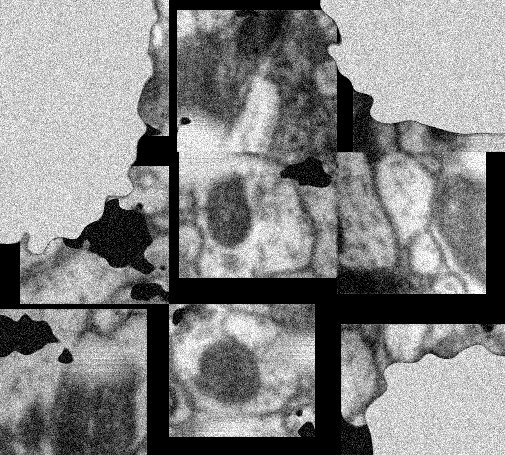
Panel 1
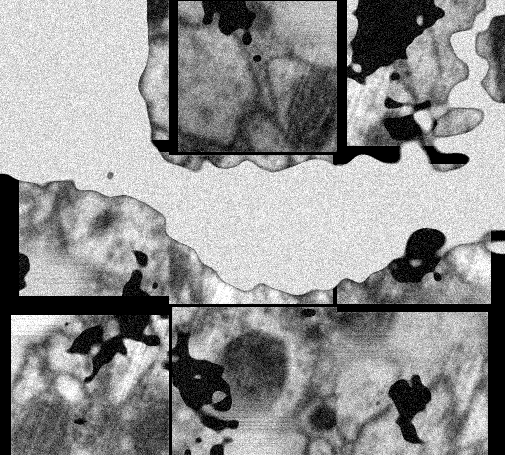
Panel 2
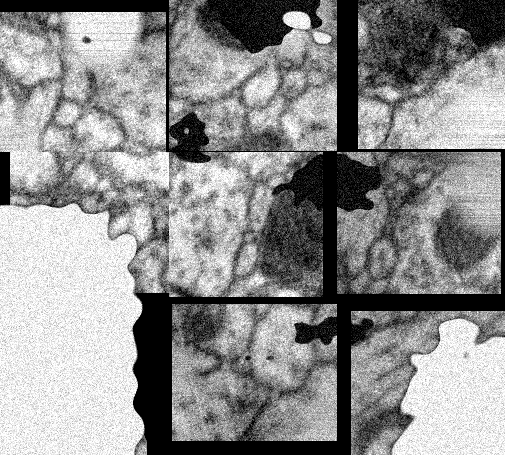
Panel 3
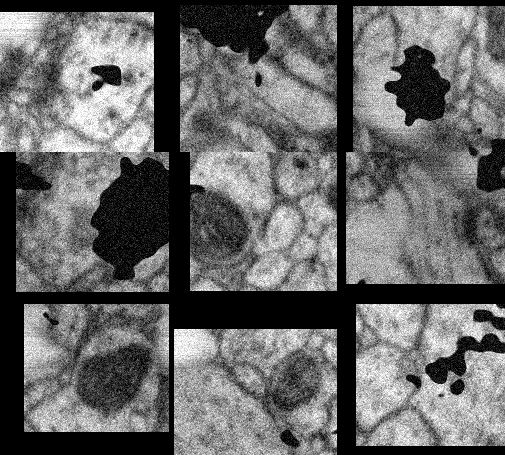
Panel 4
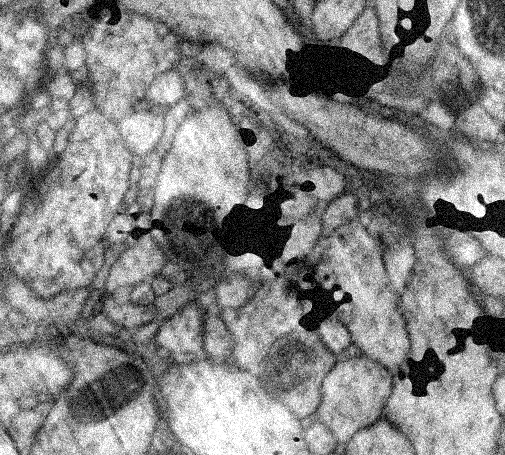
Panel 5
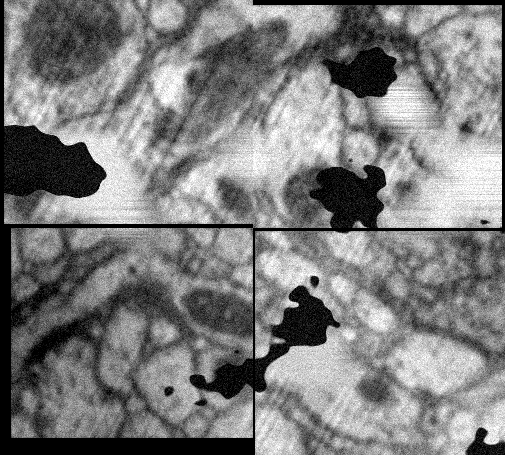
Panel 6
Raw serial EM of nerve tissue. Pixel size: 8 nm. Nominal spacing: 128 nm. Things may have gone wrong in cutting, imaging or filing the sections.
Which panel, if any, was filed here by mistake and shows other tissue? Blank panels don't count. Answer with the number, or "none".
none

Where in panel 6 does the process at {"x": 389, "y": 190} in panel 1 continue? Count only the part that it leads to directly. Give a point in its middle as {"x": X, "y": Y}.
{"x": 165, "y": 379}

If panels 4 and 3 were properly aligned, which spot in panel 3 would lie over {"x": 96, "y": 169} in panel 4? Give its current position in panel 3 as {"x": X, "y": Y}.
{"x": 437, "y": 269}

